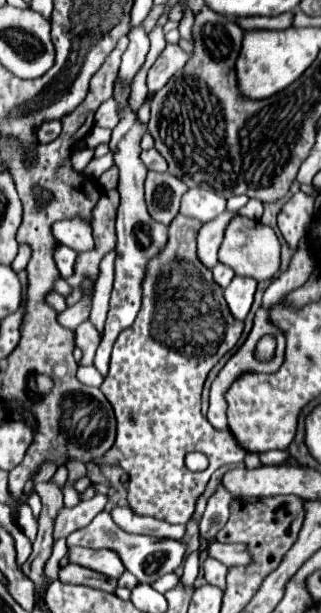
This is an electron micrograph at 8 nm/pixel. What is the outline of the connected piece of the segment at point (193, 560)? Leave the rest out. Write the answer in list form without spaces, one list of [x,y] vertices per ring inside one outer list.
[[[199,550],[193,552],[184,561],[184,571],[181,577],[182,583],[187,586],[193,586],[199,573],[200,561]]]

